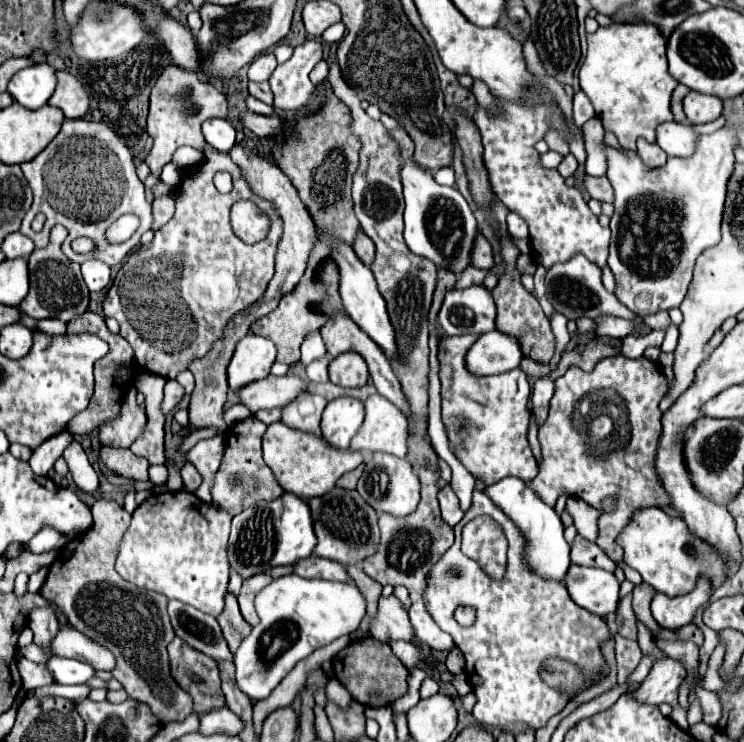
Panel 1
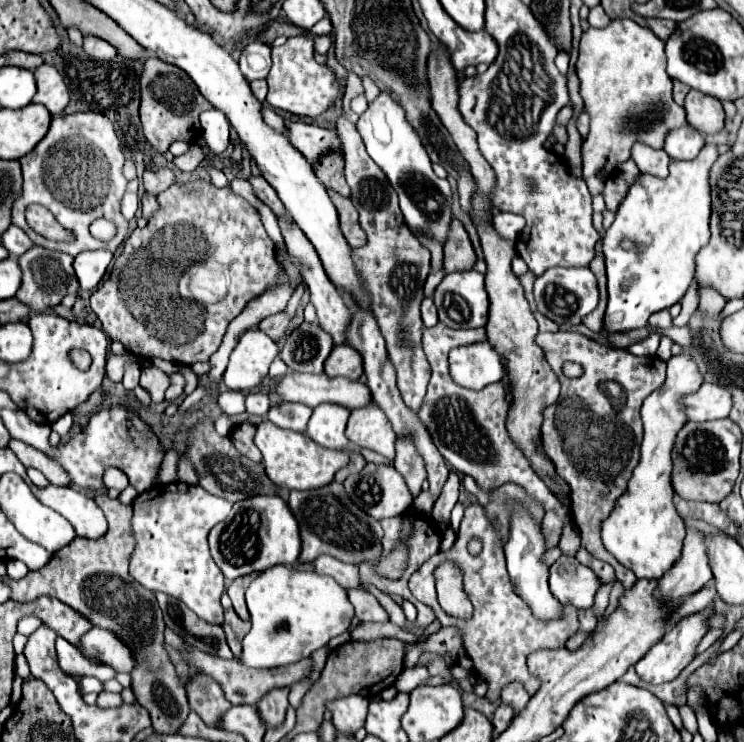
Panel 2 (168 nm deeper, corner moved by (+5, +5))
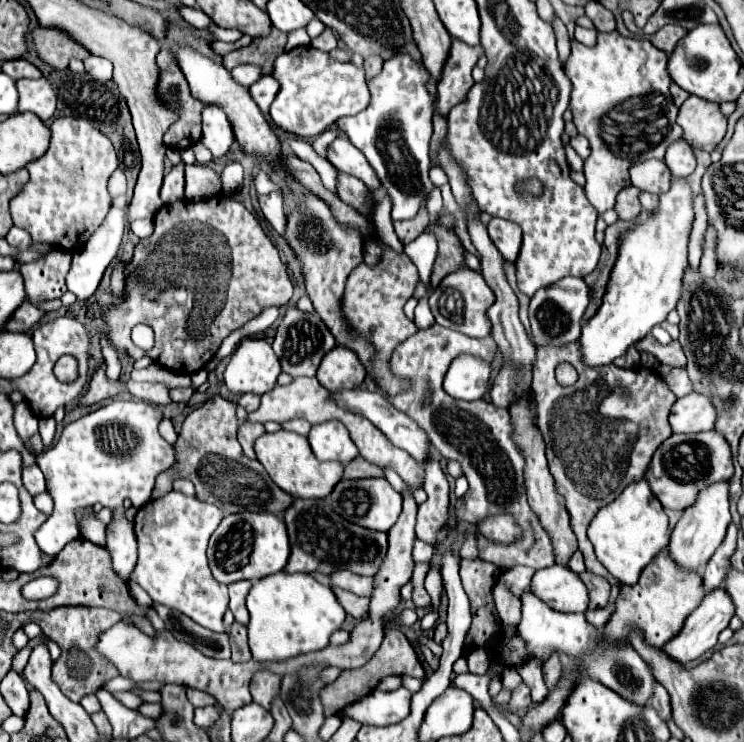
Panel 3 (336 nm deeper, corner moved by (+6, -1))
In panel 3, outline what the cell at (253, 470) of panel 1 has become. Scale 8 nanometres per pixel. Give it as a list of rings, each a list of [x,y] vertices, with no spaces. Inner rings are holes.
[[[243,422],[239,426],[239,444],[243,446],[243,452],[247,458],[255,458],[253,444],[261,434],[265,434],[265,426],[259,422]]]

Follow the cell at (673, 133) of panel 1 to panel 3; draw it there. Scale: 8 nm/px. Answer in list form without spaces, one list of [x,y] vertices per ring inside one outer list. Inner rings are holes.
[[[677,140],[667,148],[665,164],[675,178],[687,178],[695,170],[695,154],[685,140]]]

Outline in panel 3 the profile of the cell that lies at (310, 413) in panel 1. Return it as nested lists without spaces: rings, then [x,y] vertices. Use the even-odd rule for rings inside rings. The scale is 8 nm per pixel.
[[[289,420],[289,422],[285,422],[285,424],[281,424],[285,430],[289,430],[289,432],[295,432],[295,434],[301,434],[301,436],[307,436],[309,434],[309,430],[311,430],[311,424],[307,422],[307,420]]]

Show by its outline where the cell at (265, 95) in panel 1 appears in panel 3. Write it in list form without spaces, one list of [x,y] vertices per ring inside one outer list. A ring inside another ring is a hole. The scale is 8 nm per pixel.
[[[263,76],[259,78],[251,88],[249,88],[255,104],[259,106],[259,110],[263,114],[269,114],[269,106],[275,100],[277,92],[279,92],[279,82],[273,76]]]

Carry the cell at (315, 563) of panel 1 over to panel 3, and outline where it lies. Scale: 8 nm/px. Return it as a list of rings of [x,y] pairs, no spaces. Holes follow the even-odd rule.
[[[333,572],[331,582],[333,582],[333,586],[355,592],[357,596],[371,596],[371,592],[373,592],[373,578],[357,576],[353,572]]]

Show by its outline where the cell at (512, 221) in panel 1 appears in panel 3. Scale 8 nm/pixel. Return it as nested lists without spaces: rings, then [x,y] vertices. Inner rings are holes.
[[[491,218],[487,224],[489,238],[507,262],[515,262],[521,250],[521,228],[509,220]]]

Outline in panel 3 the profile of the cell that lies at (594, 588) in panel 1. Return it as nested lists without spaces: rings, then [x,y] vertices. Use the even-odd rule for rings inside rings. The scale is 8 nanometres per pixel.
[[[563,566],[537,570],[531,578],[529,592],[557,612],[585,612],[589,604],[587,588],[581,578]]]

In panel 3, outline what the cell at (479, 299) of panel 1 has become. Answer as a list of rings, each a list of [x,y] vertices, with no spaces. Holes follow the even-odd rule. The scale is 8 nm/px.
[[[457,268],[455,272],[447,274],[439,288],[433,290],[431,294],[431,312],[435,316],[435,322],[443,328],[451,328],[457,330],[465,336],[471,338],[485,338],[491,334],[491,320],[487,318],[487,310],[493,304],[495,296],[491,292],[491,288],[487,286],[485,278],[481,276],[481,272],[475,272],[471,268]]]

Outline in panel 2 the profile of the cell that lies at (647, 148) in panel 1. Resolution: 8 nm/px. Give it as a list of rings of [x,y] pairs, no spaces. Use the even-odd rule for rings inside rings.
[[[638,142],[632,148],[632,160],[638,164],[640,172],[648,172],[658,178],[664,178],[668,174],[670,156],[664,150],[654,150],[654,148]]]

